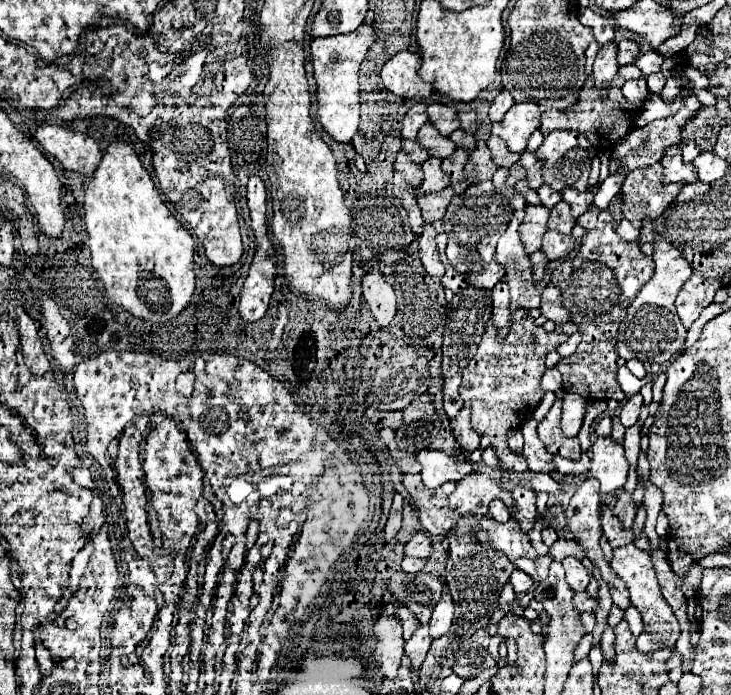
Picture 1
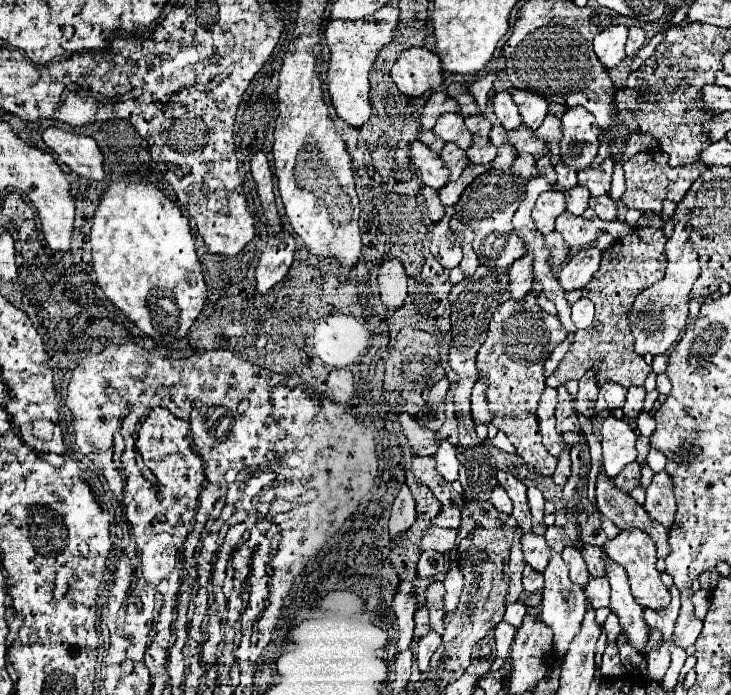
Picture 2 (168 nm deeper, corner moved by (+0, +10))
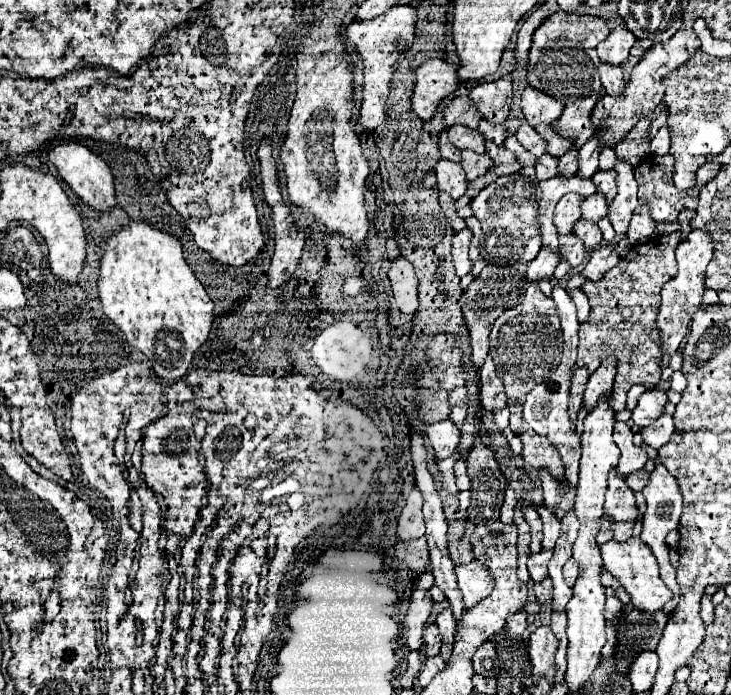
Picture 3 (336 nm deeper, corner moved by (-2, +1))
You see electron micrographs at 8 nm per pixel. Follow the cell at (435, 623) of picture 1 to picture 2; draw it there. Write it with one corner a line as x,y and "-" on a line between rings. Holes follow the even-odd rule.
450,567
450,571
446,573
446,579
444,579
444,587
446,587
446,599
444,599
446,613
452,613
458,605
458,599
462,595
462,587
464,587
464,575
462,575
460,567

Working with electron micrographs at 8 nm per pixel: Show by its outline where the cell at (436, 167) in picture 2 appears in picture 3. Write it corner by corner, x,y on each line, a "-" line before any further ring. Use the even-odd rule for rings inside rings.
442,158
442,160
438,160
434,170
436,170
436,176
438,176
438,190
440,192
446,192
454,200
458,200
466,192
468,180
466,180
460,164

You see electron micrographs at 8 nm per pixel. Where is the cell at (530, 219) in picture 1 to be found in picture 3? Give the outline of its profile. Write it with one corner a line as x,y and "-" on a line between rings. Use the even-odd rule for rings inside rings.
566,194
556,204
554,226
556,226
556,230
558,230
560,236
562,234
570,234
574,222
580,220
580,208
578,208
580,202
582,202
582,196
578,196
578,194

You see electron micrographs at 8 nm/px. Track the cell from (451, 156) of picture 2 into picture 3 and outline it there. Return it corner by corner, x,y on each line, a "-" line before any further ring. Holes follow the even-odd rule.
464,150
464,152
462,152
460,164
462,164
462,168
464,168
466,180
478,178
480,174
484,174
484,172
492,166
492,162
490,162
490,158
488,158
486,154
480,154
480,156
478,156
478,154
470,152
470,150

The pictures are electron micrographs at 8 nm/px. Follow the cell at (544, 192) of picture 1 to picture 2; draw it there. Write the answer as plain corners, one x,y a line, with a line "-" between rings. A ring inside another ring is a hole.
558,163
558,165
556,165
556,173
558,173
558,181
556,181
556,185
558,185
558,187
570,189
570,187
578,185
576,171
574,171
574,169
570,169
568,165
564,165
564,163

